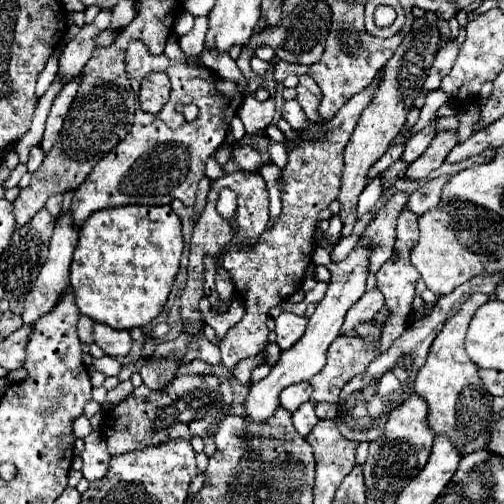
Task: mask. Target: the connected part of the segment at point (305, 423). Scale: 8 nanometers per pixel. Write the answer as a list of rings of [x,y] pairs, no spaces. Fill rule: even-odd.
[[[304,403],[296,409],[296,413],[292,413],[292,421],[294,421],[294,429],[306,437],[312,427],[318,423],[318,417],[316,417],[316,411],[314,411],[314,403]]]

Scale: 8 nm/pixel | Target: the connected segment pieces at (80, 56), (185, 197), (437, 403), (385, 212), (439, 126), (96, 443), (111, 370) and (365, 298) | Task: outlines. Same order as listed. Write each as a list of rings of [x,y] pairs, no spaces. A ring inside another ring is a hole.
[[[100,11],[94,23],[84,25],[82,31],[66,45],[66,49],[60,55],[60,67],[58,67],[58,79],[62,81],[62,85],[78,77],[82,67],[90,59],[92,49],[96,47],[94,37],[108,27],[110,27],[110,11]]]
[[[156,57],[152,71],[164,71],[170,77],[170,99],[160,113],[136,113],[126,139],[96,163],[96,169],[86,177],[84,185],[74,191],[70,215],[76,229],[94,213],[114,205],[170,205],[172,199],[182,199],[184,205],[196,203],[198,181],[204,175],[206,159],[224,143],[230,121],[242,105],[242,95],[234,83],[224,81],[208,67],[190,67],[180,61]],[[194,103],[200,115],[188,123],[180,105]]]
[[[482,293],[472,295],[458,309],[458,313],[446,321],[446,325],[434,339],[426,365],[418,371],[416,383],[414,383],[414,391],[428,403],[428,427],[434,431],[434,435],[448,437],[462,457],[472,451],[480,451],[488,447],[490,427],[494,423],[492,397],[484,389],[478,377],[478,367],[470,361],[464,349],[464,337],[468,331],[468,323],[472,315],[476,313],[476,309],[484,305],[488,299],[490,297]]]
[[[404,193],[392,195],[384,203],[384,207],[378,211],[374,221],[362,233],[364,245],[368,245],[368,249],[372,249],[370,265],[368,265],[370,273],[376,273],[384,265],[384,261],[388,261],[392,257],[394,239],[396,239],[396,219],[398,219],[402,207],[406,205],[406,201],[408,201],[408,195],[404,195]]]
[[[452,115],[452,117],[440,117],[436,119],[436,133],[440,133],[442,129],[458,129],[460,125],[460,117]]]
[[[92,431],[86,439],[84,439],[86,447],[82,453],[82,475],[88,481],[96,481],[100,477],[104,477],[106,469],[108,469],[108,461],[110,461],[110,453],[104,445],[104,437],[100,431]]]
[[[100,357],[100,359],[92,359],[92,369],[104,373],[104,375],[118,375],[120,371],[120,361],[118,359],[110,359],[110,357]]]
[[[372,289],[368,293],[364,293],[354,305],[352,309],[346,313],[346,319],[344,319],[344,325],[342,325],[342,335],[346,331],[354,331],[356,325],[362,325],[362,323],[368,323],[374,319],[374,315],[380,311],[380,307],[384,305],[384,297],[380,295],[378,289]]]

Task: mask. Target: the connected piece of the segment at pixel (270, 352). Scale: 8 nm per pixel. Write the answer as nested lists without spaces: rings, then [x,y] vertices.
[[[274,341],[274,343],[268,343],[266,349],[262,351],[262,355],[264,355],[264,359],[266,359],[268,365],[276,365],[276,361],[280,359],[280,353],[282,353],[282,351],[280,351],[280,347],[276,345],[276,341]]]

